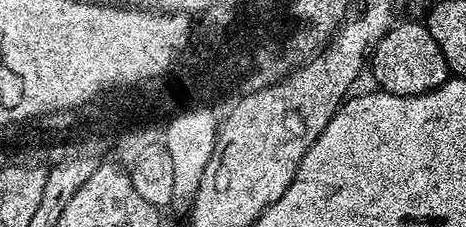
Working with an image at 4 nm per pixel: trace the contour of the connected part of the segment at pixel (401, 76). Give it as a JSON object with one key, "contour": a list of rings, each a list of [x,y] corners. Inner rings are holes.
{"contour":[[[423,21],[399,22],[385,31],[380,43],[371,51],[370,70],[372,66],[372,74],[376,77],[375,85],[383,88],[388,94],[405,96],[437,90],[450,77],[446,56],[442,56],[442,48],[438,48],[434,36],[430,36]]]}

